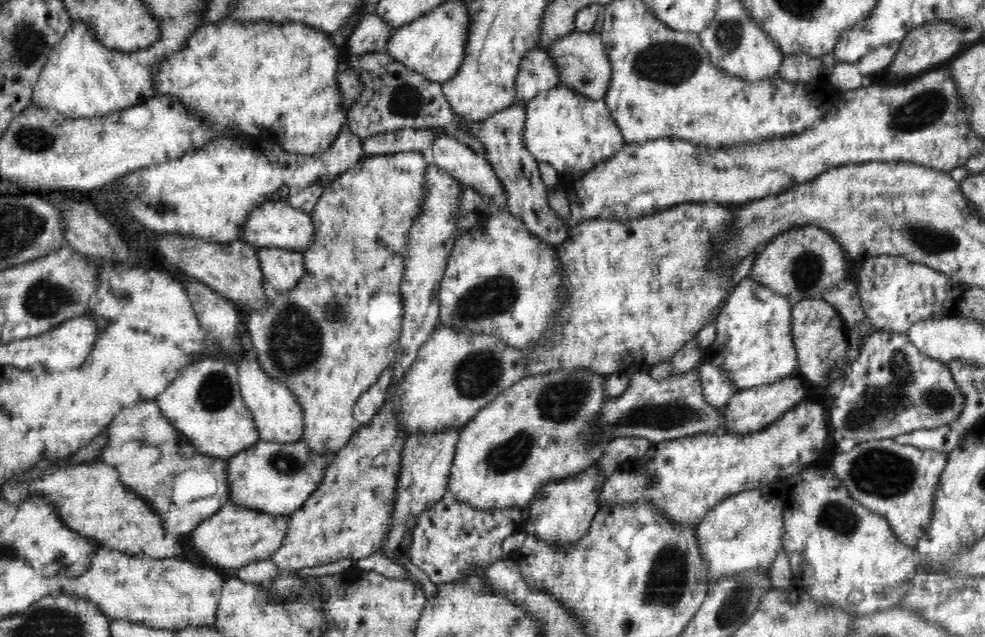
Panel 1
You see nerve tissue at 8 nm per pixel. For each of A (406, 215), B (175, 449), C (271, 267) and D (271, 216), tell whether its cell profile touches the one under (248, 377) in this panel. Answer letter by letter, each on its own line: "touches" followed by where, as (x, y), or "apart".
A: touches (290, 389)
B: apart
C: apart
D: apart

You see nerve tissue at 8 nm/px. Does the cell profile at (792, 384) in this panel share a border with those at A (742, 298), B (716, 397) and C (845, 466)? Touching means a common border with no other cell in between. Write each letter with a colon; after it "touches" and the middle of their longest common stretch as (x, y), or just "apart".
A: touches (767, 383)
B: touches (729, 399)
C: apart

